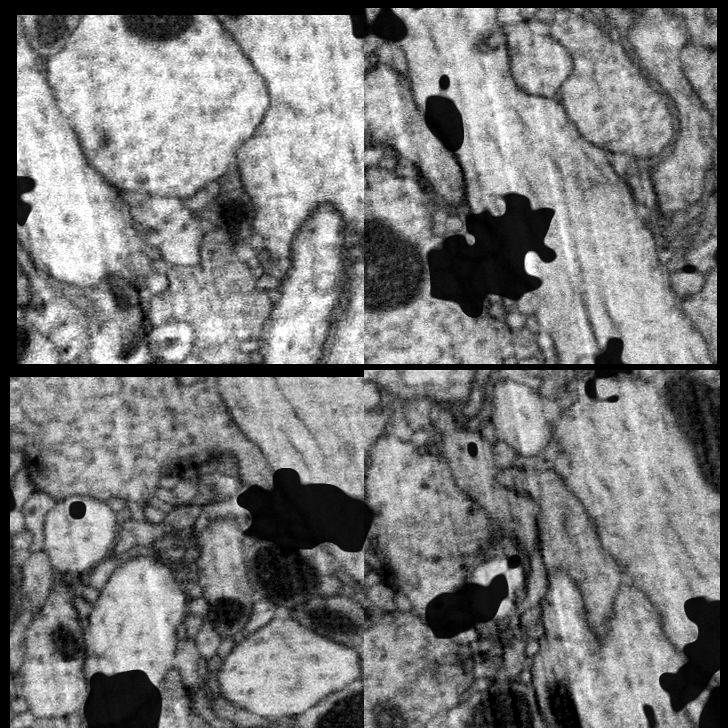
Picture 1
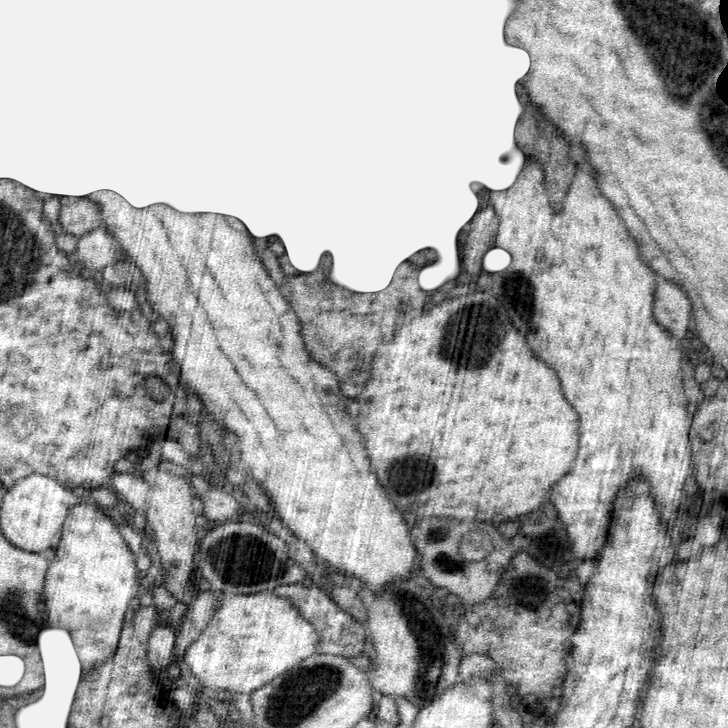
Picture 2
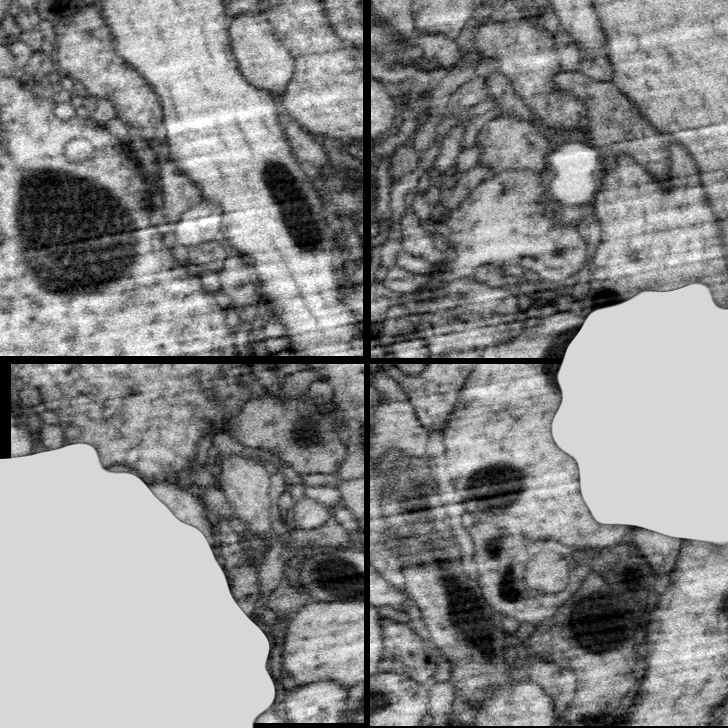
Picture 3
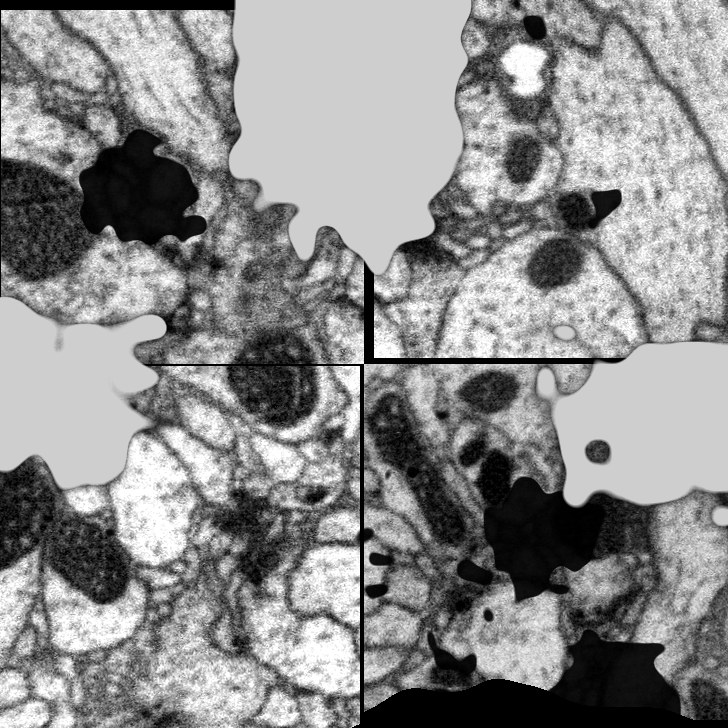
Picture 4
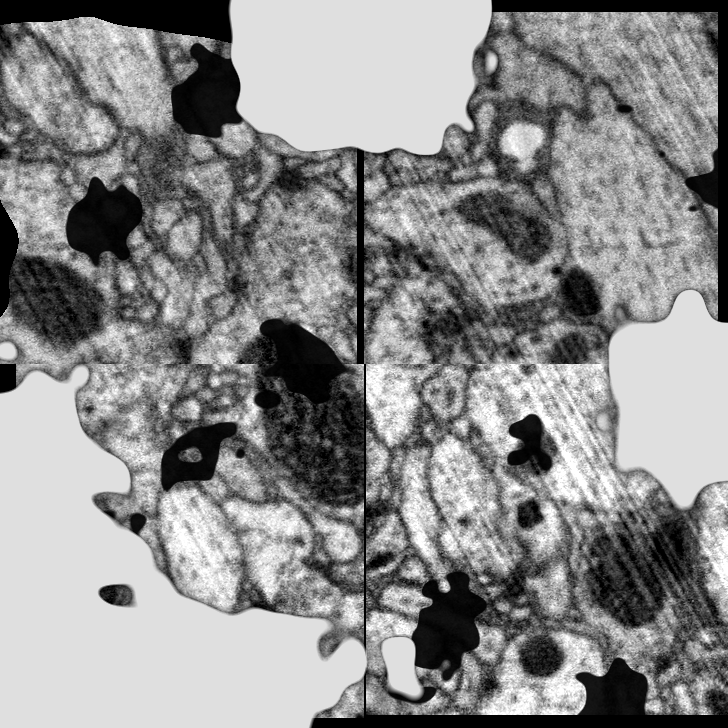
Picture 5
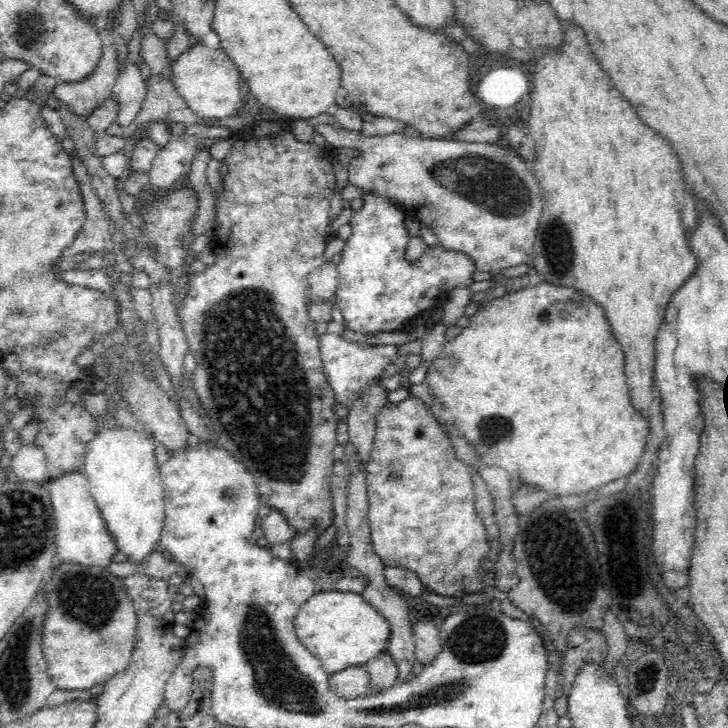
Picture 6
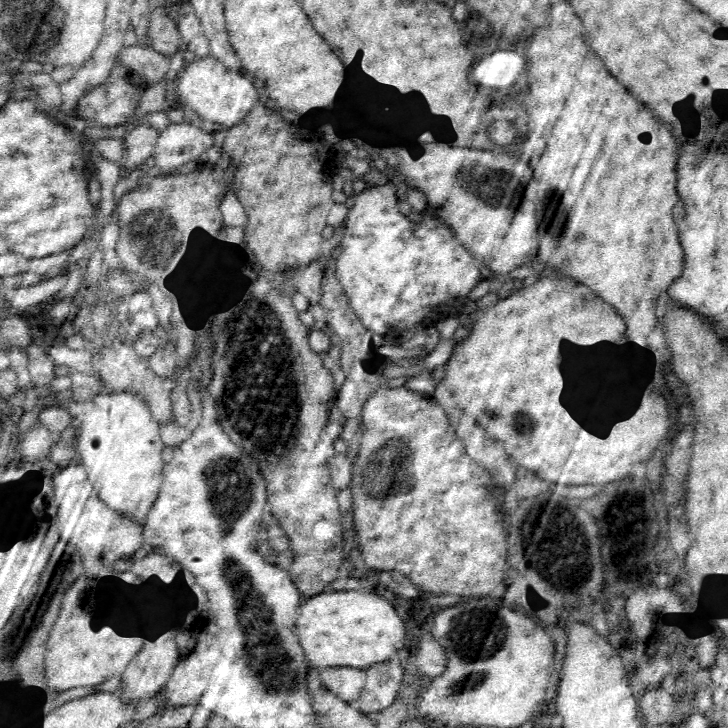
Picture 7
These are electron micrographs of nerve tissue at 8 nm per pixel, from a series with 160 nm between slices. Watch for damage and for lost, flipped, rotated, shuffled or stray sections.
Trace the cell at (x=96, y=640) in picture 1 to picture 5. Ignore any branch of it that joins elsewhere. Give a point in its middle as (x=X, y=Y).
(x=204, y=557)

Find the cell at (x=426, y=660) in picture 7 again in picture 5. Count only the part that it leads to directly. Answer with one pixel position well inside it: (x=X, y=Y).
(x=487, y=642)

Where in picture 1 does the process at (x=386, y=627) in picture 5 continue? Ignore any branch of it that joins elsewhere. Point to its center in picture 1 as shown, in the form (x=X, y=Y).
(x=285, y=668)

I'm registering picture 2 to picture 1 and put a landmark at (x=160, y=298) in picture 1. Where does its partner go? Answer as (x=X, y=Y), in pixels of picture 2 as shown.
(x=469, y=636)

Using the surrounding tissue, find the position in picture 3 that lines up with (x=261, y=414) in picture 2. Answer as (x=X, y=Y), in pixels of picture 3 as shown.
(x=350, y=425)

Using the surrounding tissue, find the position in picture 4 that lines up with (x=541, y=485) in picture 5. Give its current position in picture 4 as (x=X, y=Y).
(x=507, y=411)

